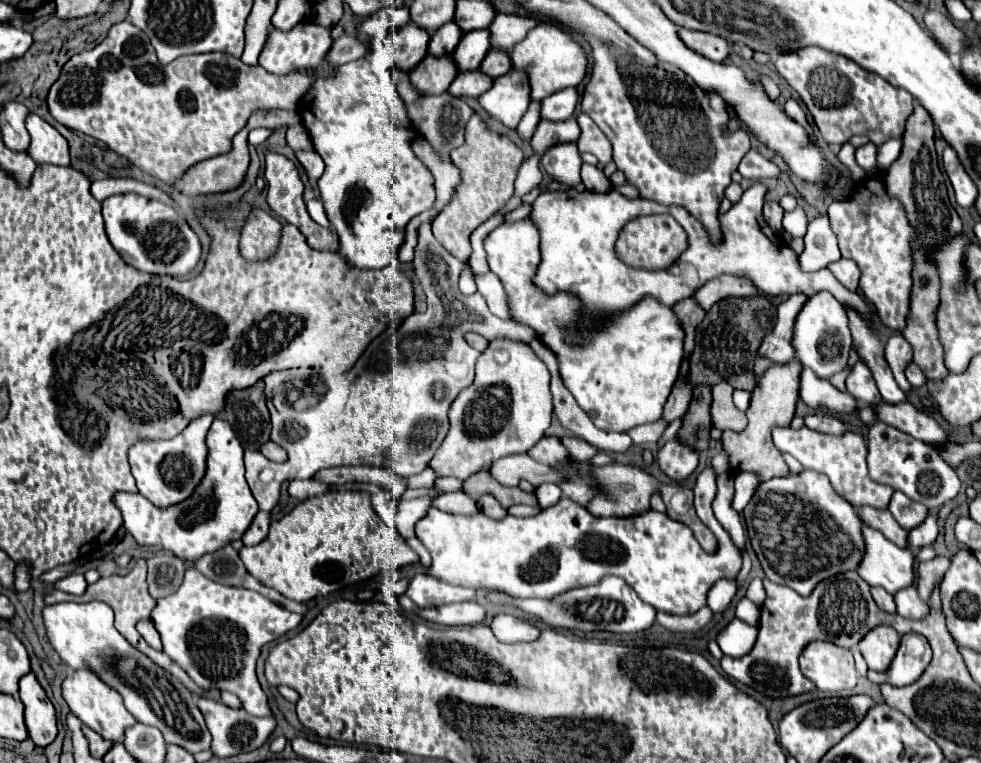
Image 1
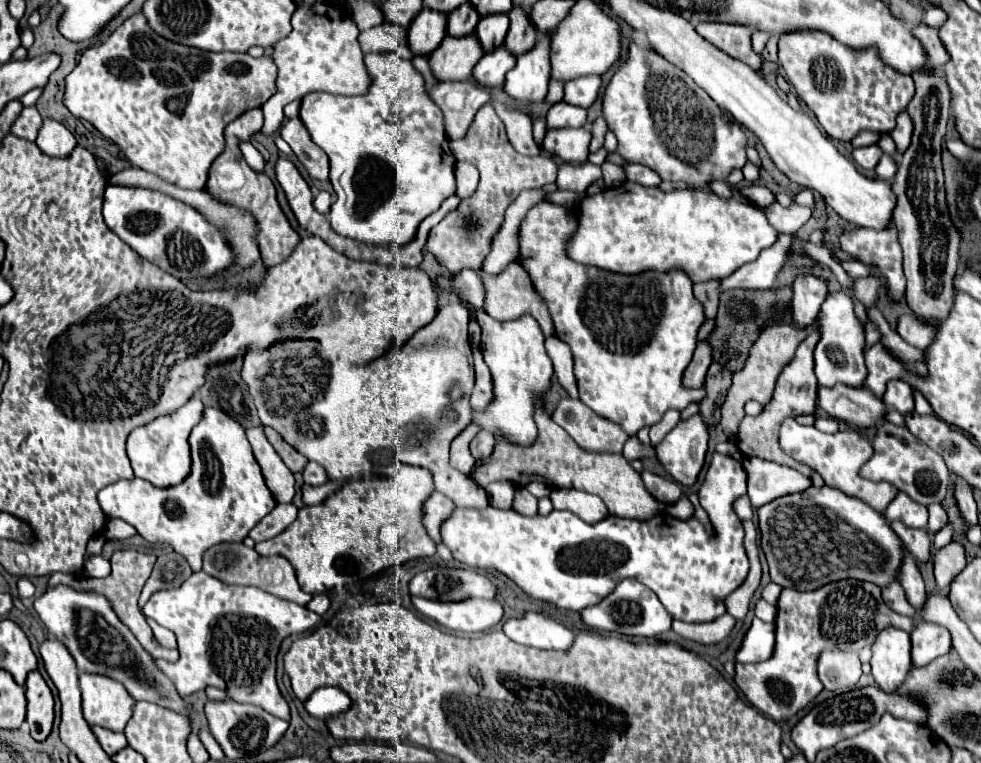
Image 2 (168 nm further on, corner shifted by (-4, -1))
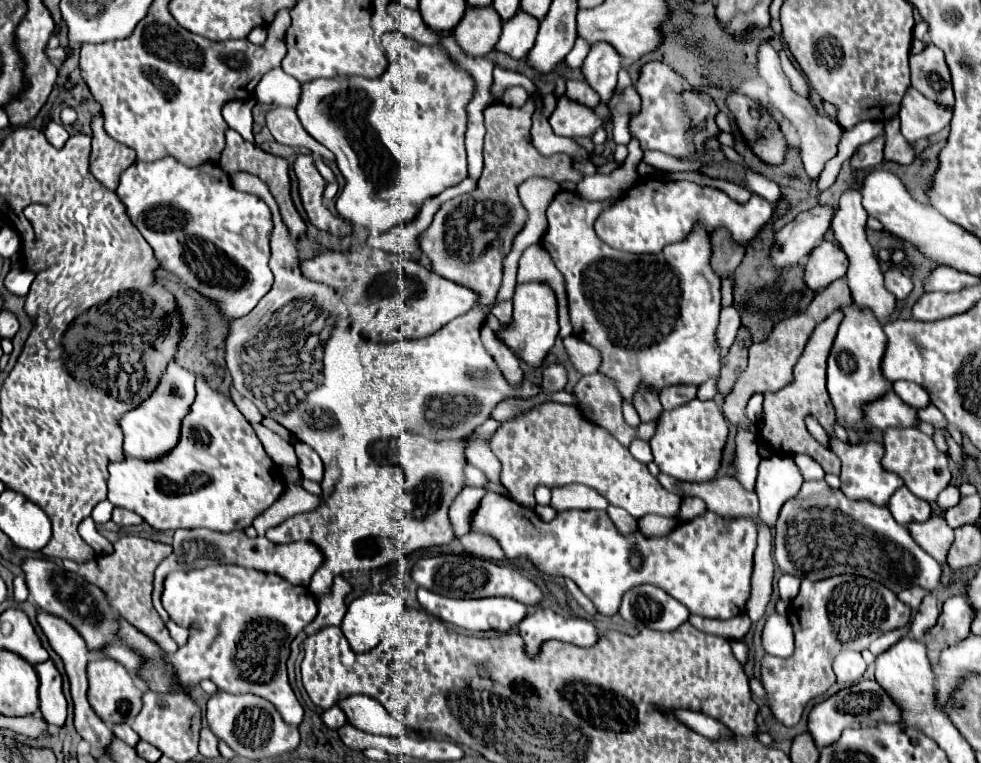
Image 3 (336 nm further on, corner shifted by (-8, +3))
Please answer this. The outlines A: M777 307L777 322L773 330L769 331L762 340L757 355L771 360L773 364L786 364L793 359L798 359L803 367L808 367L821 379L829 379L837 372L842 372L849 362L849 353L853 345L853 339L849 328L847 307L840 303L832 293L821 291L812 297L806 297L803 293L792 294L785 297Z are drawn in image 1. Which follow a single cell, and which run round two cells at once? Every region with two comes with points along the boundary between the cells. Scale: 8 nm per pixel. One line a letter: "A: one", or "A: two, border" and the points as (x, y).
A: two, border (807, 297), (794, 322), (792, 345), (795, 358)

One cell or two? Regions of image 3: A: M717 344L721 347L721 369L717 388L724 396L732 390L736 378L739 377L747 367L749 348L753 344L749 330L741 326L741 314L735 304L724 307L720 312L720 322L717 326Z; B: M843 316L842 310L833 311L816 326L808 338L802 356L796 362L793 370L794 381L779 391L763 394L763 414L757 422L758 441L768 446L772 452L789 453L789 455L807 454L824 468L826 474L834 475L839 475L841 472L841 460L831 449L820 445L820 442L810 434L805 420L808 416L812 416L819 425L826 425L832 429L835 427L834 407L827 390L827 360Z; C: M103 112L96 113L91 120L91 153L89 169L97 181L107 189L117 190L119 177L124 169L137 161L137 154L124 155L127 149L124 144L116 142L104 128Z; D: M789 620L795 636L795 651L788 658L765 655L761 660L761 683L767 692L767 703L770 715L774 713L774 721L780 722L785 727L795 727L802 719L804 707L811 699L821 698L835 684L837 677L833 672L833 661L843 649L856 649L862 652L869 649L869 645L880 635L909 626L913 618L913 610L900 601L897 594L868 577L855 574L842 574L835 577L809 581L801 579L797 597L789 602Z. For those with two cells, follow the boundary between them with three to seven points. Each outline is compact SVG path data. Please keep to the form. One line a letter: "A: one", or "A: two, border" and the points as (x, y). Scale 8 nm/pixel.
A: two, border (741, 326), (737, 330), (736, 336), (727, 352), (722, 355)
B: one
C: one
D: one

